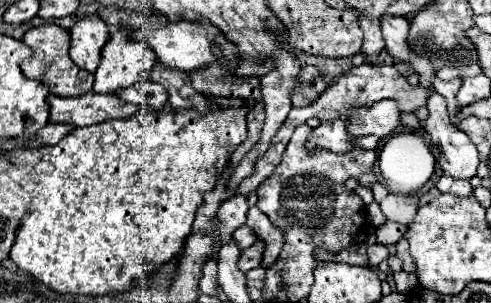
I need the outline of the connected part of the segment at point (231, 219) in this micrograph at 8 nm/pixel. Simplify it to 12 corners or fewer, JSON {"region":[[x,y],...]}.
{"region":[[230,197],[220,205],[222,243],[246,223],[248,197]]}

